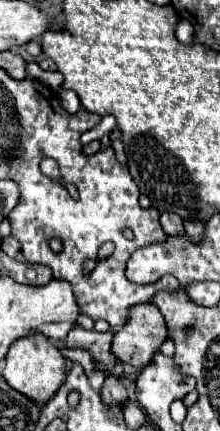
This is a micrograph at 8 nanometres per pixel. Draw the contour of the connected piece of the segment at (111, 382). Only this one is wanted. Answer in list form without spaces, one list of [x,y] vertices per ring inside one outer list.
[[[107,377],[105,385],[103,385],[103,391],[101,391],[101,397],[103,397],[103,403],[107,407],[111,407],[111,405],[123,405],[127,401],[127,391],[121,385],[121,379]]]

